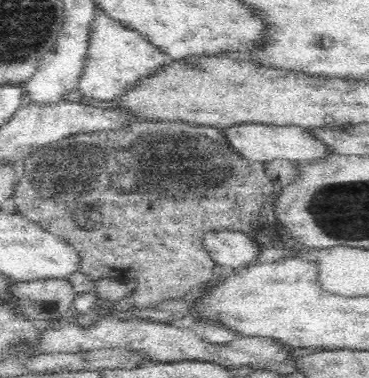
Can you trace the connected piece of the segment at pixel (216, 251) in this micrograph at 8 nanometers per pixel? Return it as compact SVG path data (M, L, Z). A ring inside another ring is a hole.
M207 230L201 236L201 245L203 245L203 249L207 250L215 266L222 266L225 270L239 270L248 267L252 262L257 262L257 258L259 258L257 245L253 241L249 241L247 234L241 231Z

